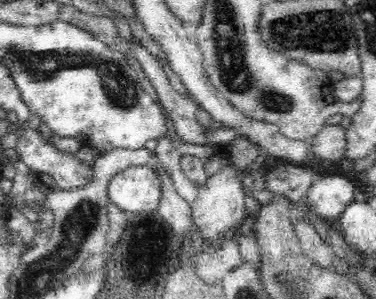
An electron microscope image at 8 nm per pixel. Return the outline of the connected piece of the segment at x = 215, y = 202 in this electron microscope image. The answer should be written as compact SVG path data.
M224 166L208 178L208 181L199 187L197 198L191 205L190 221L194 221L194 233L196 239L214 243L218 235L224 235L226 229L233 227L242 219L248 219L246 203L244 202L244 187L240 175L234 170L234 166Z

